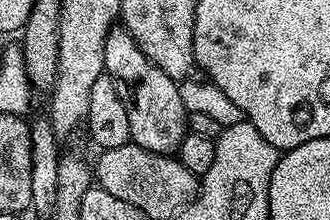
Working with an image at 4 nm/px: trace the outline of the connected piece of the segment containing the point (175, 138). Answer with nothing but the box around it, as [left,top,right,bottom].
[103,29,189,156]

